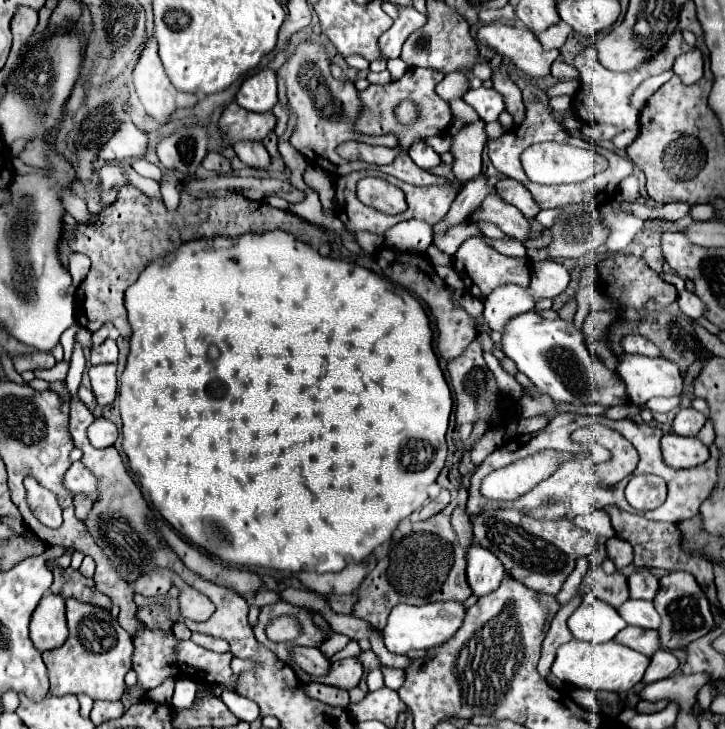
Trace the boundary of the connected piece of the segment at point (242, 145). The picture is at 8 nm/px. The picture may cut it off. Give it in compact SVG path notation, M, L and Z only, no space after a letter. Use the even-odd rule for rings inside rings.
M240 141L240 143L234 143L232 149L250 167L258 169L258 167L266 167L270 163L270 155L268 155L268 151L264 151L264 145L260 141Z

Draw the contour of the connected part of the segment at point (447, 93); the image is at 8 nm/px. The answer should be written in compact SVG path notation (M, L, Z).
M458 71L456 73L448 73L440 85L436 87L436 93L444 99L444 101L450 101L452 97L462 97L464 91L468 91L468 77L460 75Z

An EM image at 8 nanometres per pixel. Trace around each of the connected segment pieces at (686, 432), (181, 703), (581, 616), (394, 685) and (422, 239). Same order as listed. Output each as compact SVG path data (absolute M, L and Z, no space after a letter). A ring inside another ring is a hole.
M688 407L688 409L678 411L678 415L674 417L674 423L672 423L672 429L676 435L694 437L694 435L698 435L698 431L702 429L704 423L706 423L706 417L700 411Z
M176 679L176 689L174 689L174 697L172 697L172 705L176 709L185 709L192 706L195 700L196 683L192 679Z
M586 593L580 607L568 619L574 639L590 643L606 643L626 627L626 621L614 607L600 601L594 593Z
M382 667L382 673L384 673L384 683L386 687L398 691L404 683L404 673L400 669L390 669L390 667Z
M402 221L384 235L384 245L398 247L400 251L426 251L432 243L432 231L434 227L424 221Z

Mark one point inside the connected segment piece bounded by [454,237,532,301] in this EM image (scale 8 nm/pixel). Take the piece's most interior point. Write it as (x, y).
(482, 269)

